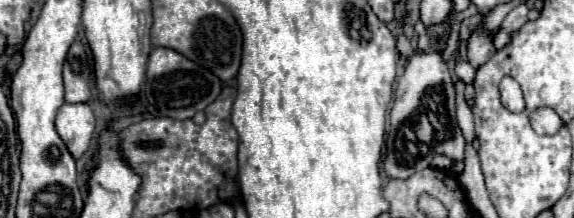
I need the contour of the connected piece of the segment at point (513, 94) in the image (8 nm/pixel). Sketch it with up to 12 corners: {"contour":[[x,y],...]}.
{"contour":[[516,80],[500,82],[502,104],[512,112],[524,110],[522,90]]}

